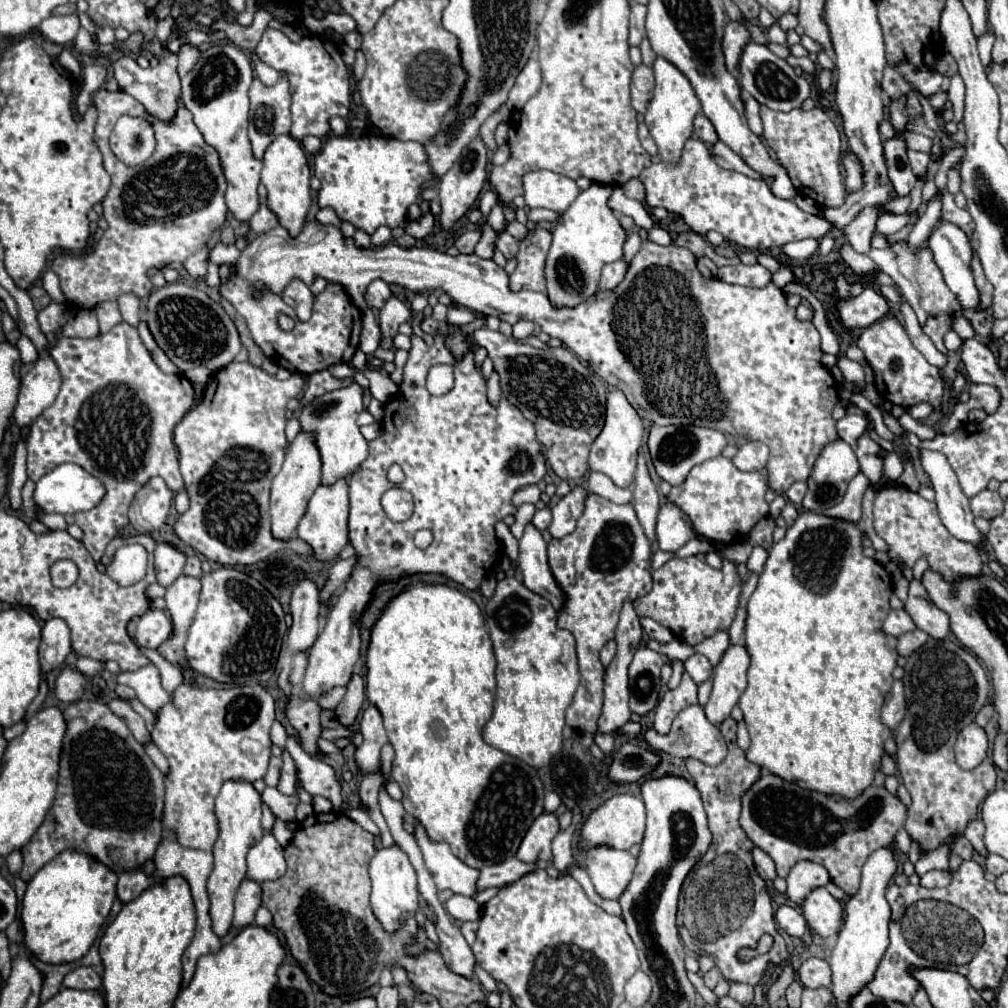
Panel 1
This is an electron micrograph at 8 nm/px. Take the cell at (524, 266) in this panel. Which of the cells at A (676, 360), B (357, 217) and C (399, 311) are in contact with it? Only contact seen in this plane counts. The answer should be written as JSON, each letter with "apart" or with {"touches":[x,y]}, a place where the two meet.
{"A":{"touches":[522,289]},"B":"apart","C":"apart"}

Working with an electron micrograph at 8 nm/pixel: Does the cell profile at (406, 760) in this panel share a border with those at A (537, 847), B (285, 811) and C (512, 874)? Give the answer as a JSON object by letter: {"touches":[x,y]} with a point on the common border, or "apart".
{"A":{"touches":[526,832]},"B":"apart","C":{"touches":[497,863]}}

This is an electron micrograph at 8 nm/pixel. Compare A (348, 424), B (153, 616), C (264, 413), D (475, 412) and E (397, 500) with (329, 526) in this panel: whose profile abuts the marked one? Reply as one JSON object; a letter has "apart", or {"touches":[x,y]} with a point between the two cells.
{"A":{"touches":[334,481]},"B":"apart","C":{"touches":[306,542]},"D":{"touches":[349,506]},"E":"apart"}

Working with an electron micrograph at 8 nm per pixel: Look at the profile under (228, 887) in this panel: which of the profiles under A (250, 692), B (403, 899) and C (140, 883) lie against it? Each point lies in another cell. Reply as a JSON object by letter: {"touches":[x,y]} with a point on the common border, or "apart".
{"A":{"touches":[213,854]},"B":"apart","C":"apart"}

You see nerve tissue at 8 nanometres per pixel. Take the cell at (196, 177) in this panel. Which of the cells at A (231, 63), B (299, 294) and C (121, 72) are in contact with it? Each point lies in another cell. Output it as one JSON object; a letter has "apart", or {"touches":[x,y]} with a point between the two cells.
{"A":{"touches":[214,150]},"B":"apart","C":{"touches":[146,111]}}

